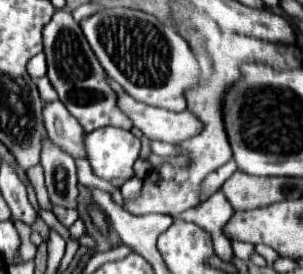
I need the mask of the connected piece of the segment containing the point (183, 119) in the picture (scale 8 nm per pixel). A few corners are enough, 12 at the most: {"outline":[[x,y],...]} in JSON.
{"outline":[[118,94],[120,108],[150,140],[180,144],[204,124]]}

